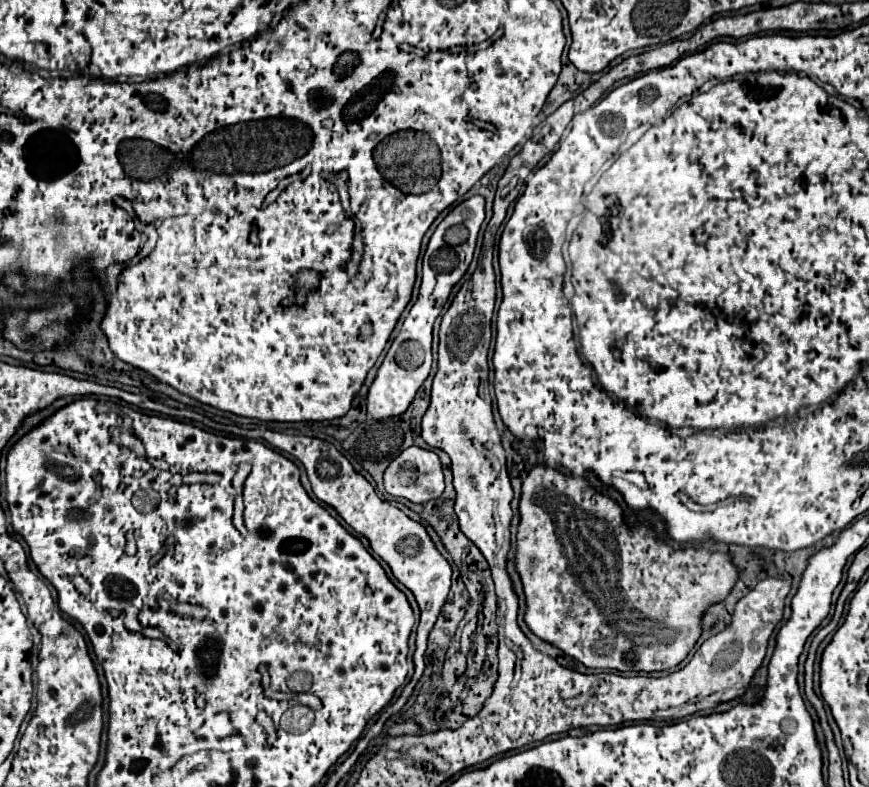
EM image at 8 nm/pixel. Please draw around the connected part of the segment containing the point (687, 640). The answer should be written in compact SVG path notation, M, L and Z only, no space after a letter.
M535 466L523 480L523 494L519 502L519 512L521 512L521 524L517 532L517 572L523 580L523 592L527 598L527 612L525 612L525 622L543 640L559 646L565 654L573 656L587 668L605 668L605 670L617 670L617 672L657 672L657 670L667 670L677 666L689 650L695 646L697 638L701 636L701 614L707 610L709 604L723 600L729 590L733 588L737 580L737 568L731 564L729 554L721 552L707 552L707 550L675 550L667 542L661 542L655 538L655 534L647 528L647 524L641 524L639 528L629 530L623 524L623 514L621 508L609 498L599 494L595 488L591 488L583 478L573 478L573 476L563 476L561 472L547 468L547 466Z

